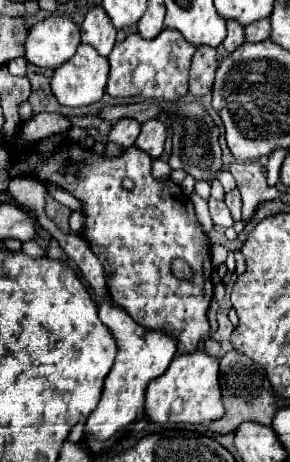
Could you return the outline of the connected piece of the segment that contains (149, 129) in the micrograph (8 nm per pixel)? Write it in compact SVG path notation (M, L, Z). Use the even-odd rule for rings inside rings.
M148 120L142 124L142 132L136 140L136 146L144 152L148 152L154 160L162 156L166 142L166 126L160 120Z

